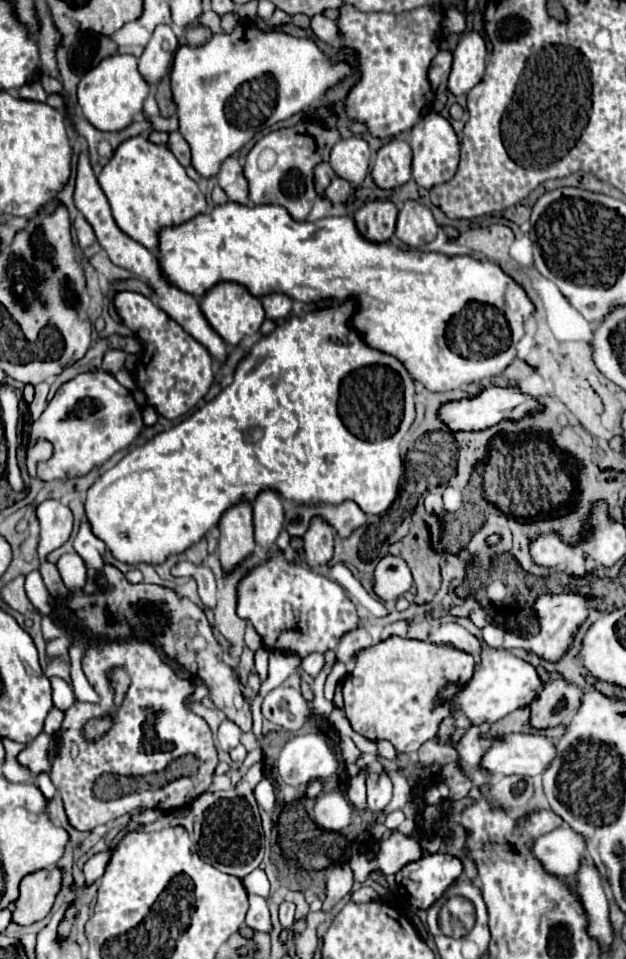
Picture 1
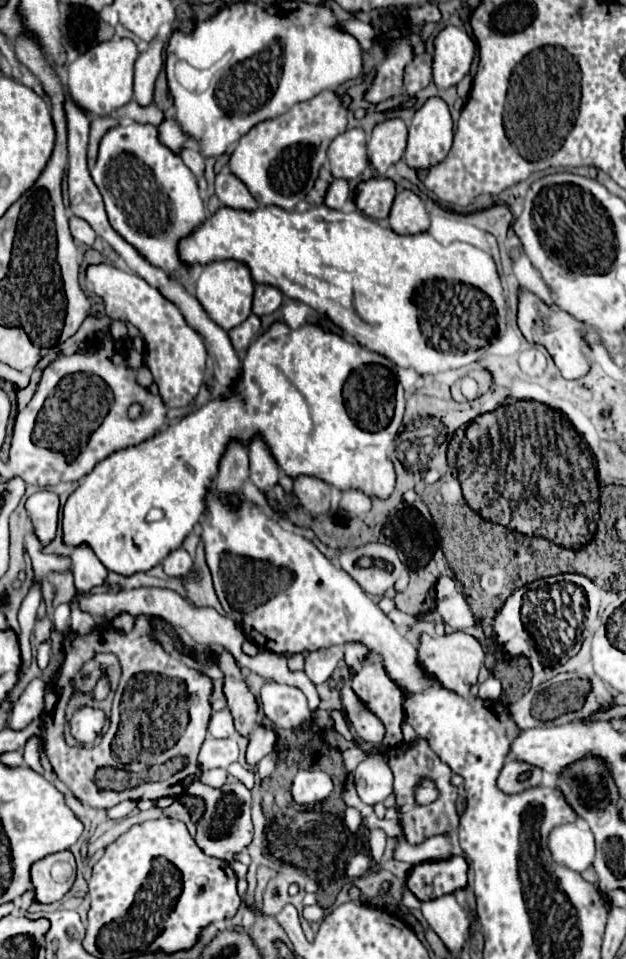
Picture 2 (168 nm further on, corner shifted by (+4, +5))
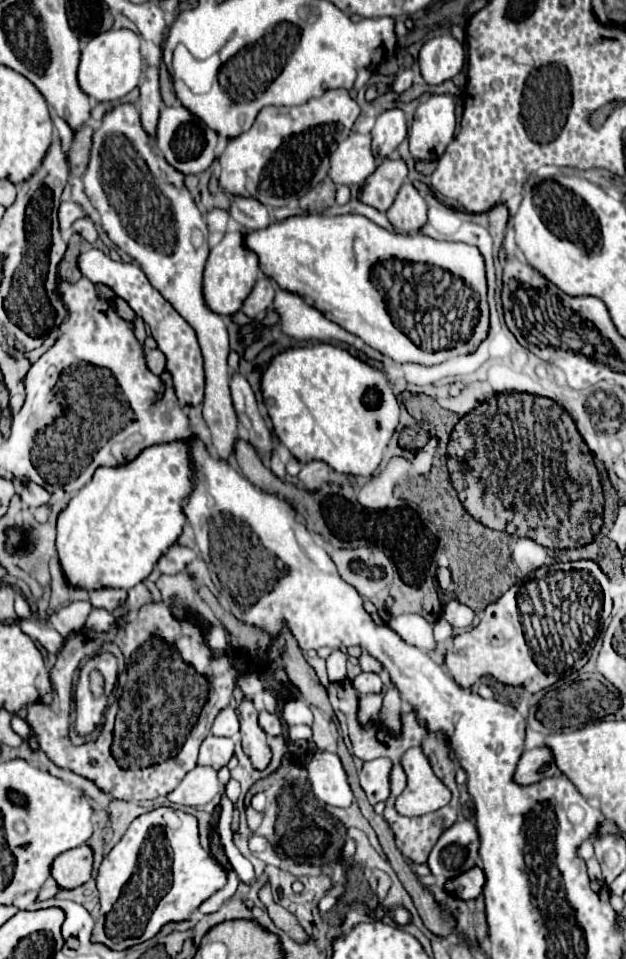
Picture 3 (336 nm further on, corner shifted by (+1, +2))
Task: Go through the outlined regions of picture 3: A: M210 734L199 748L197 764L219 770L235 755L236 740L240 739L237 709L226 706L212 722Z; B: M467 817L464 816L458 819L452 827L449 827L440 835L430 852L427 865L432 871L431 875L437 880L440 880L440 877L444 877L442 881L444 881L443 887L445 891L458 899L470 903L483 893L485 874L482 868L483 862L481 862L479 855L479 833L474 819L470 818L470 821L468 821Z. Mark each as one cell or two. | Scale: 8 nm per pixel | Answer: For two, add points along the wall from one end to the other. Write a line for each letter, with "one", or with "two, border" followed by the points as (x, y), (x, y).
A: two, border (211, 731), (218, 736), (231, 737), (235, 740)
B: two, border (481, 867), (474, 866), (462, 874), (444, 881)

